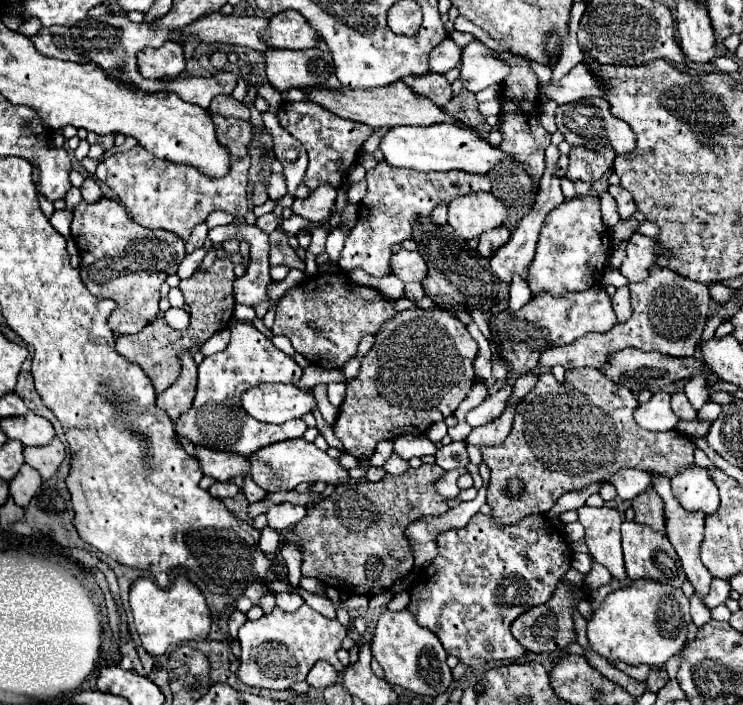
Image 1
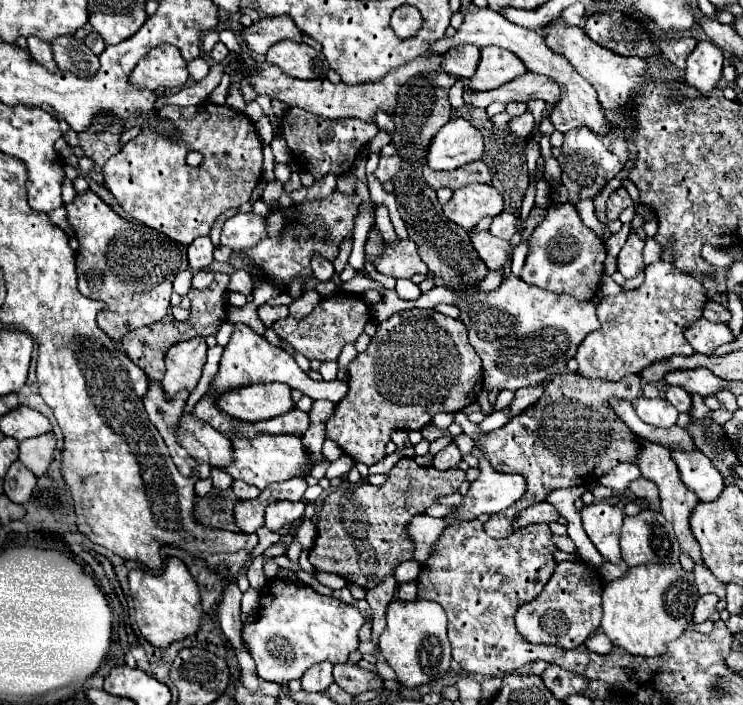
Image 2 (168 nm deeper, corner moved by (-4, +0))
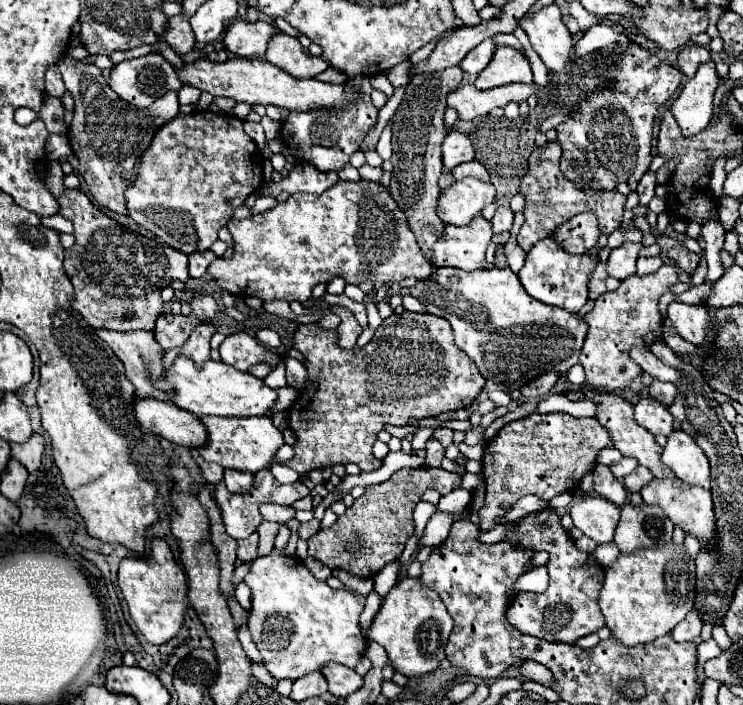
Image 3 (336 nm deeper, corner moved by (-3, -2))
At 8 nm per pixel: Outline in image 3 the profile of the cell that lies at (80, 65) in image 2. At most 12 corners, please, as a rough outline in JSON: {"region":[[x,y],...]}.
{"region":[[65,54],[67,130],[95,202],[127,214],[125,188],[177,92],[123,102],[97,66]]}

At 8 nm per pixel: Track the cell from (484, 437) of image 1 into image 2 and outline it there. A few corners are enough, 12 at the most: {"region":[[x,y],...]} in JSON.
{"region":[[544,386],[520,388],[508,406],[510,418],[524,412],[544,392]]}

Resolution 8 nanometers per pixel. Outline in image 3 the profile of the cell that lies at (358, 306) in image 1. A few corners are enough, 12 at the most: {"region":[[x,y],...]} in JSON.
{"region":[[331,308],[341,316],[339,346],[353,348],[361,326],[347,308]]}

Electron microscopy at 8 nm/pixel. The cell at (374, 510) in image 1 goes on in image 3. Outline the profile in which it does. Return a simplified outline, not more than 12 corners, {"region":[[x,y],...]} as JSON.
{"region":[[403,468],[309,538],[325,566],[373,578],[411,536],[429,488],[459,474]]}

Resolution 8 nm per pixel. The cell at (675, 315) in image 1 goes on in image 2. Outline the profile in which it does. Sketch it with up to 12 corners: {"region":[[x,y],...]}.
{"region":[[664,260],[600,300],[580,374],[620,380],[694,350],[706,290]]}

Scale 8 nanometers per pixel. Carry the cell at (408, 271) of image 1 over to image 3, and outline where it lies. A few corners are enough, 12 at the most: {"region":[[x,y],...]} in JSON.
{"region":[[343,182],[231,218],[207,274],[233,296],[307,302],[429,278],[389,188]]}

